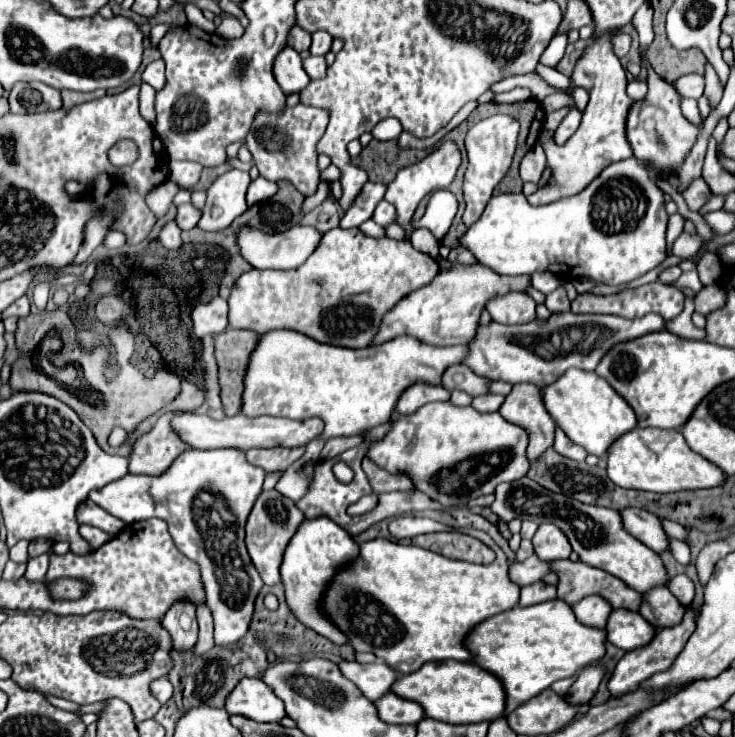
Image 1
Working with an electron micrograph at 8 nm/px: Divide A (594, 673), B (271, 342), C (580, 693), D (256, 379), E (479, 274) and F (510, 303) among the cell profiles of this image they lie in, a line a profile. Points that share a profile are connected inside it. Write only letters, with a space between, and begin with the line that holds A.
A C
B D
E
F

